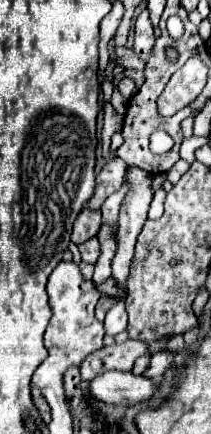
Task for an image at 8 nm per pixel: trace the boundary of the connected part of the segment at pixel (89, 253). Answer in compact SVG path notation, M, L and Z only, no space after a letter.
M96 237L84 241L82 245L78 245L78 249L82 253L82 261L86 261L86 263L96 263L96 259L100 257L100 245L98 245Z

